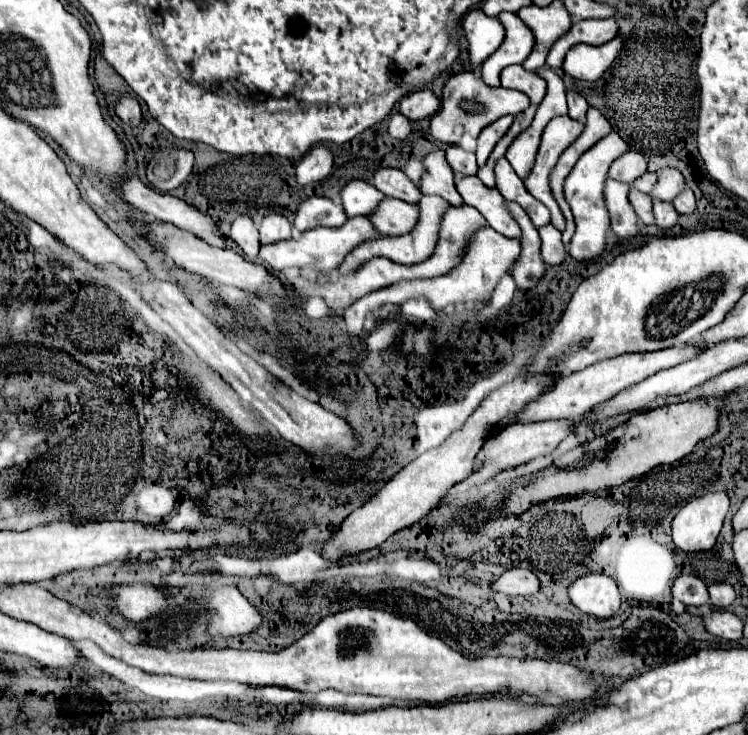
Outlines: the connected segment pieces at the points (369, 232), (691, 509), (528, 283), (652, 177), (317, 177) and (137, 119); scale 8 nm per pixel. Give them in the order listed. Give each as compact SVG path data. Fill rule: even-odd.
M356 216L340 228L312 228L308 232L302 232L298 240L284 240L270 246L262 246L258 258L264 260L268 268L272 268L272 272L282 272L284 268L292 268L292 266L296 268L314 266L318 272L330 272L338 268L340 262L344 262L344 258L348 256L348 252L360 246L360 242L366 242L368 238L376 238L376 234L380 232L372 226L372 222L366 216Z
M724 492L690 500L672 520L672 540L684 552L704 552L716 544L724 516L728 512Z
M508 202L508 208L522 228L522 254L512 268L512 278L516 280L518 288L532 290L546 274L546 264L540 258L540 236L528 214L524 214L516 202Z
M646 172L646 174L642 174L642 178L638 178L632 186L634 186L636 190L644 192L644 194L650 194L650 192L652 192L652 188L654 188L654 184L656 184L656 174Z
M324 146L312 148L296 166L296 182L300 186L306 186L312 182L324 180L332 170L332 162L334 162L334 156L328 148Z
M126 96L118 98L118 100L114 102L114 112L116 112L116 116L118 116L122 122L126 122L126 124L130 124L130 126L142 122L140 104L138 104L138 100L134 100L134 98L126 98Z

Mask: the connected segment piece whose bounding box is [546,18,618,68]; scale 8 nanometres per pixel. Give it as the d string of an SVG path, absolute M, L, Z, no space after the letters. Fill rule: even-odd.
M614 18L608 20L580 20L574 22L570 32L566 32L562 38L556 40L556 44L552 46L548 58L546 58L546 66L550 68L560 68L564 62L566 52L576 46L576 44L592 44L592 46L600 46L610 42L614 36L618 34L618 26Z

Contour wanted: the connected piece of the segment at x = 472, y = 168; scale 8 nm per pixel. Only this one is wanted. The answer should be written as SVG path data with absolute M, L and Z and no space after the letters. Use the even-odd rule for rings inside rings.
M450 146L446 150L446 158L452 166L452 170L456 174L462 174L462 176L476 176L478 172L478 166L476 166L476 156L472 152L466 152L462 150L460 146Z

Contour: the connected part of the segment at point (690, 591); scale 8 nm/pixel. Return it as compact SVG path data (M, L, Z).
M680 574L672 582L672 598L680 600L686 606L704 606L710 602L706 584L700 578L688 574Z

